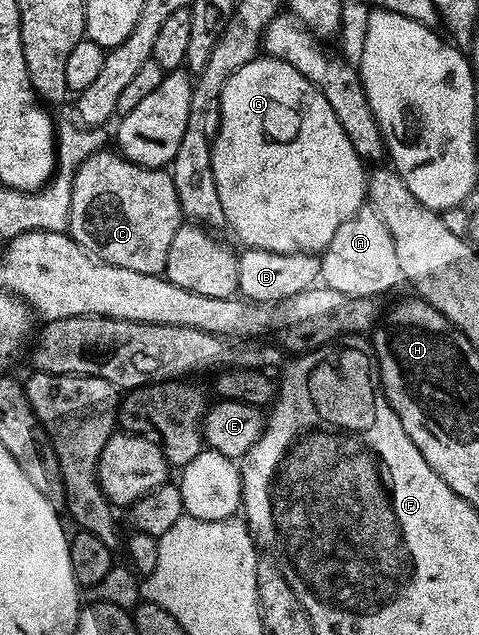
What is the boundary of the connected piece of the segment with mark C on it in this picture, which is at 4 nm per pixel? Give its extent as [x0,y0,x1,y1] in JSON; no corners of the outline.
[67,148,182,275]

